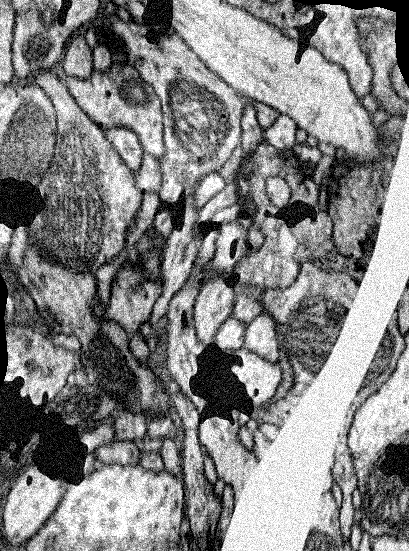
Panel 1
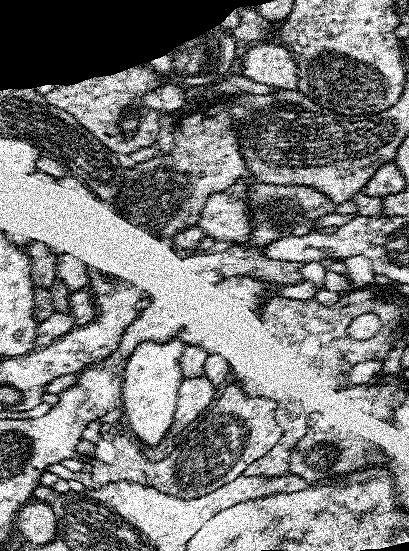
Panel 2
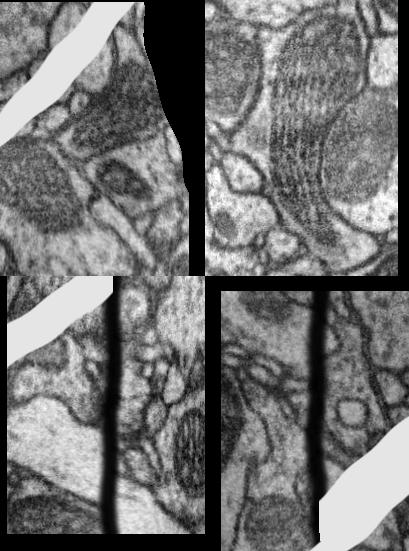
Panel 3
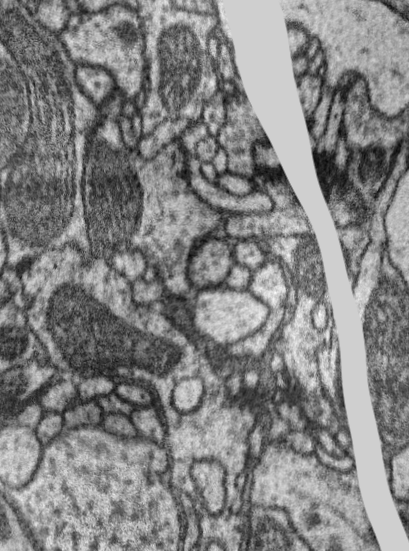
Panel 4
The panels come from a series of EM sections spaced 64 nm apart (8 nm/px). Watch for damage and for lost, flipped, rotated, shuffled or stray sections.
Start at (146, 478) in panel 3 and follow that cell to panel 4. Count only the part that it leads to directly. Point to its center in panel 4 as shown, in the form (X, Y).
(225, 67)

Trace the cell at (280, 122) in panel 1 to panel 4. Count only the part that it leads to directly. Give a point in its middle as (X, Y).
(297, 39)

